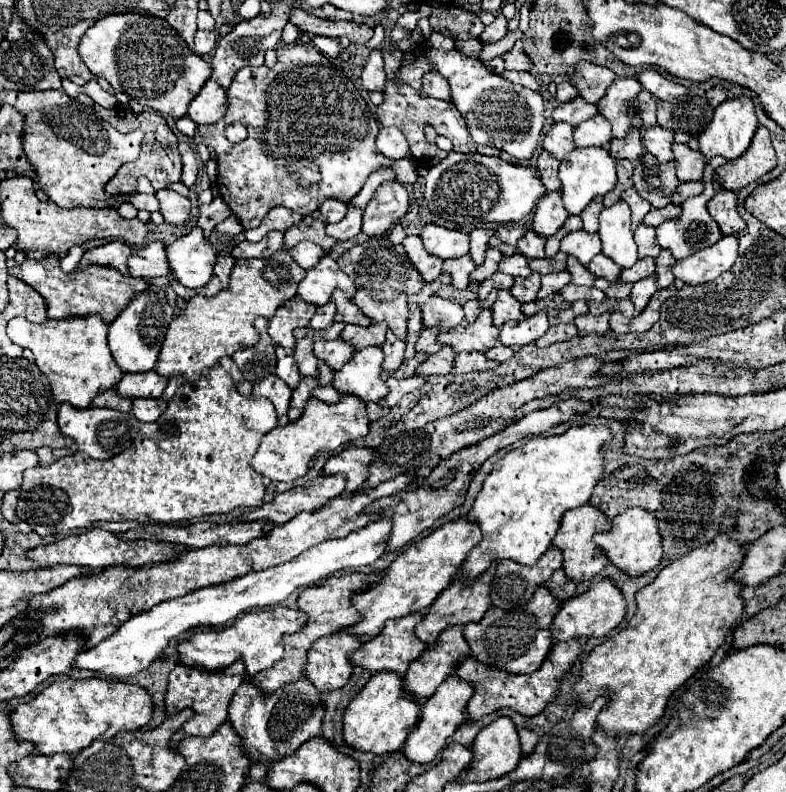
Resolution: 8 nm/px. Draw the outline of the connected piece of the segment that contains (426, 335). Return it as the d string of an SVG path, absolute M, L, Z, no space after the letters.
M424 328L420 338L418 338L418 342L416 342L416 350L418 352L428 352L428 354L438 352L442 348L438 344L438 334L440 334L438 328Z

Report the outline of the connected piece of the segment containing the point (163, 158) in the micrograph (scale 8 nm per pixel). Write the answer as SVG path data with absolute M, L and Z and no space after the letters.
M94 104L92 106L94 112L104 118L112 128L116 130L126 130L126 132L132 132L132 130L142 130L144 132L144 140L142 140L142 150L140 150L140 156L134 160L134 162L128 162L124 164L112 178L110 182L106 184L106 192L108 194L128 194L128 192L134 192L136 188L136 180L140 176L146 176L152 186L156 190L162 190L162 188L168 188L170 184L178 182L180 180L180 172L182 172L182 162L180 162L180 154L178 154L178 140L176 140L176 134L170 130L170 126L166 124L164 116L162 114L156 114L156 112L140 112L140 114L130 114L126 108L112 108L112 110L104 110L102 106Z

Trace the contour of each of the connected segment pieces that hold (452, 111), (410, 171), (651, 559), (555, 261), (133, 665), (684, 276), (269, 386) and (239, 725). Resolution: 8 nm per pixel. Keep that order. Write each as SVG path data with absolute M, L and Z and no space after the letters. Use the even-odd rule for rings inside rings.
M394 52L390 56L384 56L386 60L386 76L388 76L388 82L386 82L386 90L384 90L384 102L382 106L378 106L376 110L376 116L378 120L382 122L382 126L396 126L400 128L400 132L406 136L408 144L410 144L410 156L418 162L418 166L434 166L438 164L440 160L446 158L448 152L440 150L438 146L434 144L428 144L426 138L424 138L424 126L426 124L432 124L436 128L436 132L440 136L446 136L452 146L454 146L454 152L472 152L472 154L486 154L486 156L498 156L500 152L492 146L478 146L470 136L468 136L468 130L466 130L466 124L464 124L464 118L460 116L460 112L456 112L456 106L452 102L444 102L444 100L436 100L436 98L422 98L418 94L418 90L414 90L412 86L400 86L400 84L394 84L394 74L400 70L402 66L402 52Z
M288 44L278 48L278 62L274 68L268 68L268 66L240 68L240 72L236 72L226 94L228 94L228 108L224 118L220 118L214 124L198 126L198 132L202 142L212 150L218 162L216 184L218 184L220 196L230 206L230 210L242 222L244 228L260 226L268 210L276 206L284 206L288 210L294 210L306 216L318 210L318 206L326 198L350 202L362 190L366 178L382 166L392 166L396 172L396 180L400 184L414 184L418 180L418 170L410 158L388 160L386 156L380 156L380 152L376 152L376 134L380 128L366 100L352 84L352 80L312 44ZM234 122L242 122L248 128L248 138L238 144L232 144L224 136L226 126ZM302 158L316 162L316 166L320 168L320 178L322 178L320 182L310 186L294 184L294 174L286 172L288 170L286 162L302 160Z
M628 508L626 512L612 518L610 532L596 534L594 542L602 550L606 550L612 564L616 564L630 576L640 576L648 570L654 570L662 560L662 536L658 530L656 516L644 508Z
M558 252L554 258L542 258L542 260L530 260L530 268L538 274L548 274L548 272L560 272L566 268L566 254Z
M382 518L366 528L360 528L358 532L350 532L346 538L336 538L336 540L326 540L306 552L302 552L298 558L260 572L248 572L246 576L234 578L224 584L216 586L206 586L196 592L190 592L188 596L176 598L176 600L166 600L156 604L156 608L150 608L148 612L132 616L128 622L124 622L112 636L102 640L98 646L84 650L78 660L76 668L80 670L96 670L106 674L108 678L124 678L132 676L144 668L152 660L156 660L170 640L184 638L186 632L198 630L198 628L212 628L212 626L222 626L240 616L242 612L248 612L252 608L264 608L272 604L284 602L294 590L302 590L308 586L314 586L318 580L332 576L340 570L346 568L358 568L358 566L368 566L374 560L378 560L386 548L386 538L390 534L390 520Z
M734 234L722 236L716 244L690 254L686 260L678 260L672 272L686 284L706 284L716 280L722 272L730 270L738 258L738 238Z
M276 374L260 380L254 386L252 396L266 396L272 400L276 414L278 414L278 426L288 424L288 408L290 408L290 396L292 396L292 388L288 384L284 384L284 380L280 380Z
M304 676L296 682L286 684L284 688L278 688L272 694L264 694L258 686L254 686L246 678L230 702L228 720L242 736L242 744L246 748L250 762L256 762L256 760L276 762L296 752L296 748L302 742L320 734L324 712L326 712L326 706L320 700L320 692Z

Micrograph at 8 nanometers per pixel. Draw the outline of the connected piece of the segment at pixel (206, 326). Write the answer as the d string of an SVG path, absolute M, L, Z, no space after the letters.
M276 252L268 260L238 260L230 274L230 284L216 296L194 296L186 302L186 308L168 326L154 372L164 378L184 376L186 382L198 380L204 368L214 366L222 356L232 356L236 350L254 346L258 332L254 330L254 318L272 318L276 308L296 296L296 284L304 278L304 270L286 254Z

